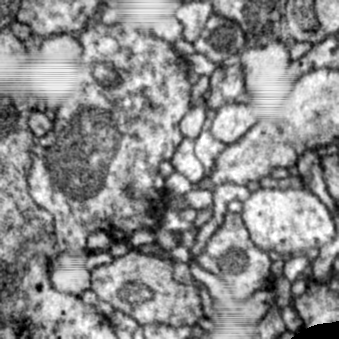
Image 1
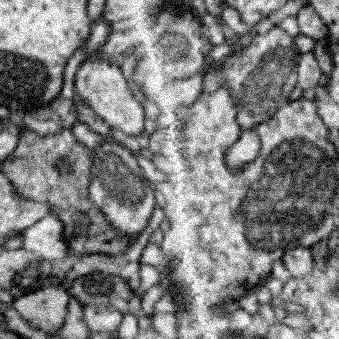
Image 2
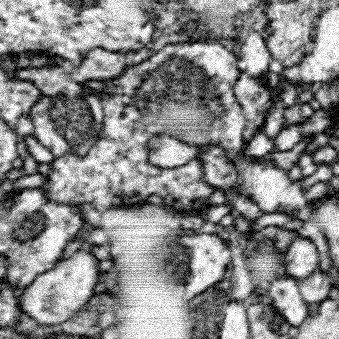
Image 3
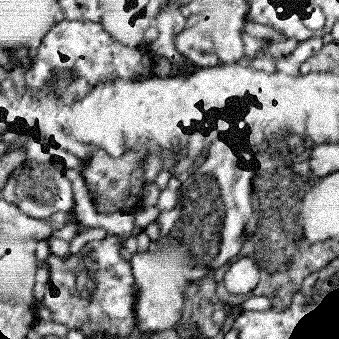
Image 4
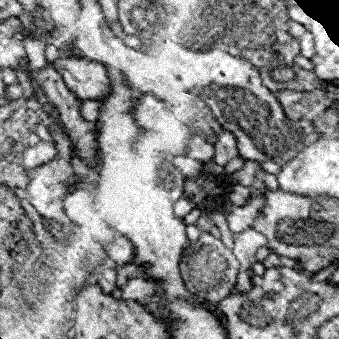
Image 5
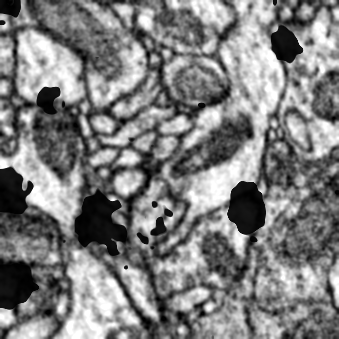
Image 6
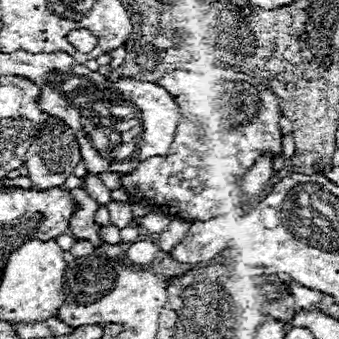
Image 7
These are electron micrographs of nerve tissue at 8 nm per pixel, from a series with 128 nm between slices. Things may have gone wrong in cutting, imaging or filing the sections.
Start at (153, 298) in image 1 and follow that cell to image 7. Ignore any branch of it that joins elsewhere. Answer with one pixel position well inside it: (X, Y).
(53, 158)

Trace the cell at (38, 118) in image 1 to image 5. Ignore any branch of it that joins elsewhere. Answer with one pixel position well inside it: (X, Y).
(37, 155)

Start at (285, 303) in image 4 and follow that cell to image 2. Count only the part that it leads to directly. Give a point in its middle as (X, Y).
(36, 170)

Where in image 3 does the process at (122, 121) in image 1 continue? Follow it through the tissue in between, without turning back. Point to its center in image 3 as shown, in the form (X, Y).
(187, 88)

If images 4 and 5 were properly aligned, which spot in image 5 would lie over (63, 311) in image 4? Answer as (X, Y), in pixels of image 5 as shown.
(326, 260)

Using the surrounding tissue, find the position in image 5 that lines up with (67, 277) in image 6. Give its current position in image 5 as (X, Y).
(133, 39)

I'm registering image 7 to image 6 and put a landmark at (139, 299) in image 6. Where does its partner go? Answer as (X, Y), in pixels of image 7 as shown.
(256, 195)

